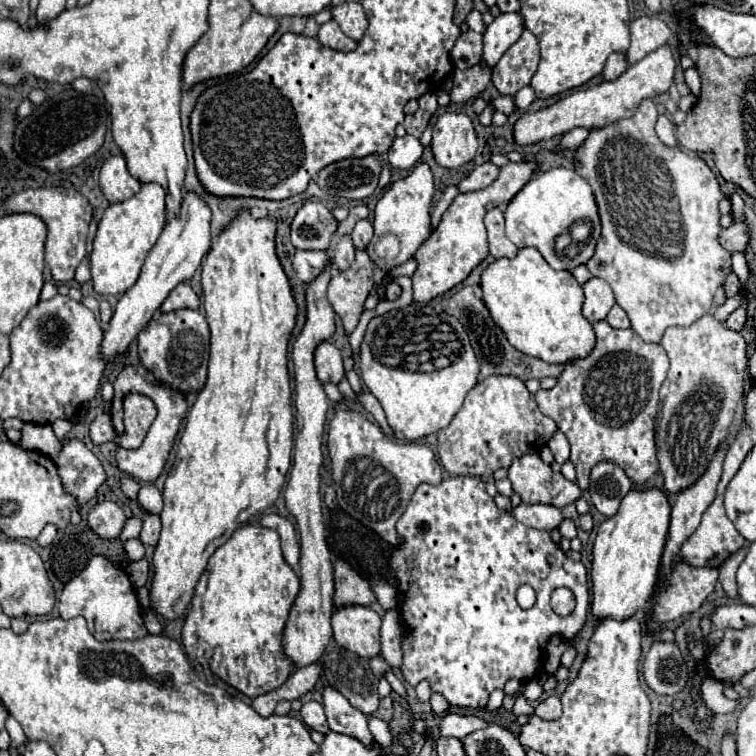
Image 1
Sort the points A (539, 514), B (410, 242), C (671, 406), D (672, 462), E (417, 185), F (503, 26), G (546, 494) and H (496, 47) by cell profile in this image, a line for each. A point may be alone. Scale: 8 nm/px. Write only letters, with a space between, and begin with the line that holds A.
A
B E
C D
F H
G

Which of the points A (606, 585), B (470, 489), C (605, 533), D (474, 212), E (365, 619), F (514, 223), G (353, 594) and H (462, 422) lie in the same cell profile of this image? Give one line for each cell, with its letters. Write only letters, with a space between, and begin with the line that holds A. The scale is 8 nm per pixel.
A C
B
D
E
F
G
H

